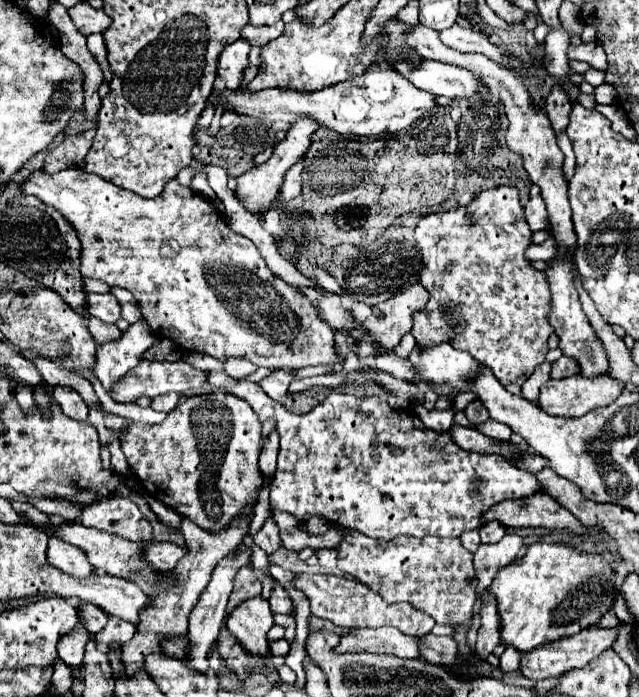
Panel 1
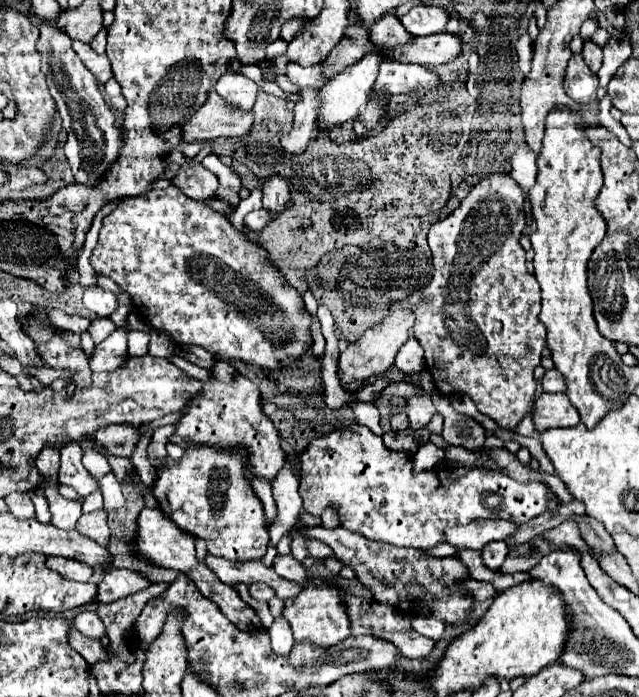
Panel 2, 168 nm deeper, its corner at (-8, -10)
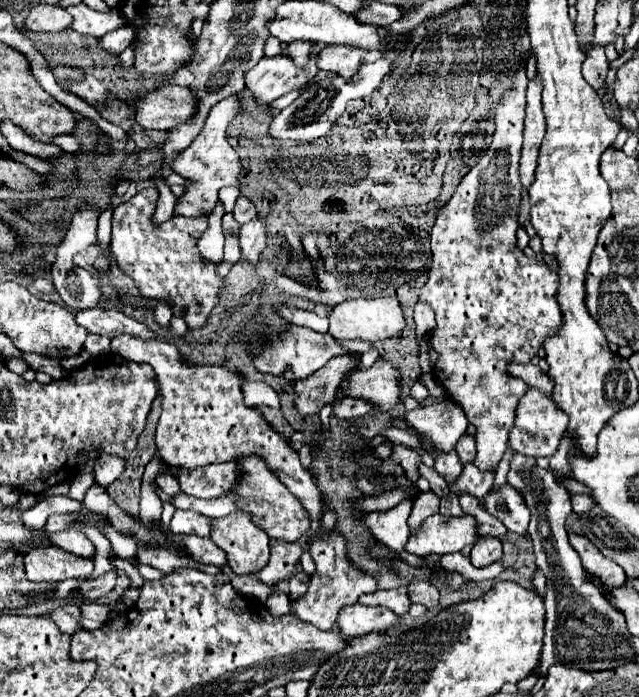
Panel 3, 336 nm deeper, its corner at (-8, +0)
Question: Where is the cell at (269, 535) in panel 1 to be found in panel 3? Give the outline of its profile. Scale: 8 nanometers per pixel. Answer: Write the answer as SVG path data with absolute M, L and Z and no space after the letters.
M302 570L290 578L290 582L288 582L290 598L300 596L302 592L306 592L306 588L308 588L308 582L306 582L306 580L308 580L308 574L306 574L306 572L302 572Z

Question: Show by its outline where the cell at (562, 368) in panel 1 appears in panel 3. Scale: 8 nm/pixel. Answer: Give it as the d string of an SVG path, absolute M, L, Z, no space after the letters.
M532 362L530 364L510 364L510 374L522 378L532 388L538 388L546 394L552 394L554 380L544 370L540 370L540 366L536 366Z

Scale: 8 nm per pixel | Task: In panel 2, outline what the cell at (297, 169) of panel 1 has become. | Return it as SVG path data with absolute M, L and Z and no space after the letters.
M260 208L260 210L256 210L256 212L250 212L250 214L244 218L244 224L246 224L252 232L260 234L262 228L270 224L270 214L268 214L264 208Z

